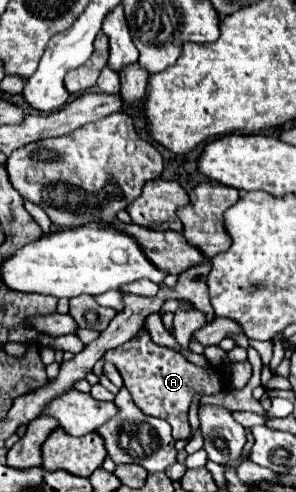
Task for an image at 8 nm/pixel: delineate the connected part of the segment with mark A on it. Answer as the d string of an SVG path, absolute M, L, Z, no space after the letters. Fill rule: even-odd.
M140 328L138 334L130 338L124 346L108 350L104 354L104 360L112 362L118 368L124 380L124 386L130 390L134 404L148 416L164 418L172 426L172 436L176 440L180 438L186 440L190 436L188 410L190 410L192 398L220 394L226 388L222 370L214 368L212 364L208 364L206 368L188 364L188 360L180 352L154 344L146 328Z

